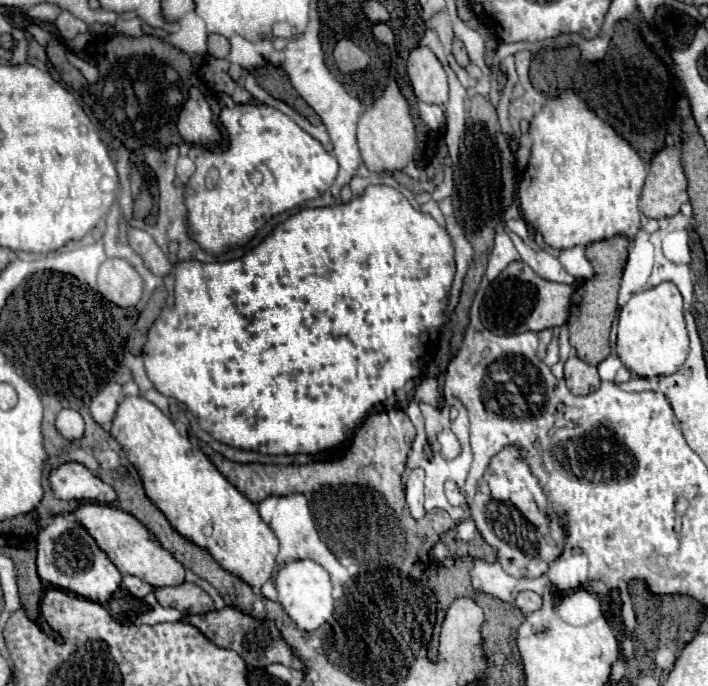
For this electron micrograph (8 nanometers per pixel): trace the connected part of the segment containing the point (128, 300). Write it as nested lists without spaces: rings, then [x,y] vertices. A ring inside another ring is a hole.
[[[105,260],[99,268],[97,284],[99,294],[111,300],[111,304],[119,304],[119,308],[135,308],[141,300],[143,280],[127,260]]]

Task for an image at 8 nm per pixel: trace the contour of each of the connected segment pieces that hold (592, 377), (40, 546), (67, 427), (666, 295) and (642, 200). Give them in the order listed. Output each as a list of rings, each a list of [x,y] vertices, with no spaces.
[[[571,356],[565,362],[565,380],[567,380],[567,388],[573,394],[589,394],[589,392],[597,390],[601,384],[597,368],[585,364],[577,356]]]
[[[73,514],[55,516],[37,536],[37,572],[39,578],[55,588],[79,594],[93,602],[107,602],[121,584],[121,572],[109,556],[97,546],[91,534]]]
[[[61,410],[57,416],[57,428],[65,438],[81,438],[85,424],[79,412],[75,410]]]
[[[661,282],[655,288],[637,292],[619,312],[617,354],[621,362],[637,376],[669,376],[687,358],[689,336],[683,318],[683,296],[673,282]]]
[[[675,146],[659,150],[649,166],[649,174],[639,196],[639,210],[647,218],[669,218],[689,200],[687,180],[681,168],[681,152]]]

